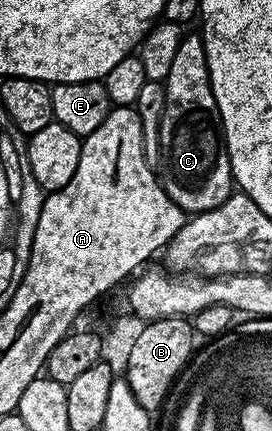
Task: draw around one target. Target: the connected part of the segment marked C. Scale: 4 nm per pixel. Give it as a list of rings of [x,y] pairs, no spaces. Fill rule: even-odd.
[[[187,34],[182,40],[180,49],[176,49],[176,58],[172,61],[172,69],[168,69],[168,77],[164,80],[166,89],[166,108],[162,114],[160,121],[160,141],[158,142],[158,159],[162,163],[162,171],[160,167],[160,182],[164,190],[168,193],[168,197],[172,201],[176,201],[176,205],[180,205],[180,209],[187,213],[197,213],[200,211],[211,211],[216,209],[216,205],[220,205],[235,190],[236,184],[234,174],[230,168],[230,158],[226,152],[226,139],[222,135],[222,122],[220,121],[220,113],[216,105],[216,97],[212,93],[212,85],[210,84],[210,74],[208,73],[208,65],[206,64],[206,54],[204,53],[204,45],[202,44],[201,34]]]

